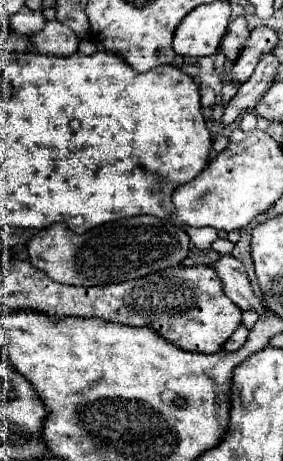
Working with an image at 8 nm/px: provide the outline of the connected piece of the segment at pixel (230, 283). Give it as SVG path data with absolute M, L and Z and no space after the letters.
M222 256L214 264L214 270L220 276L220 280L224 282L226 296L230 296L244 312L254 310L256 314L260 314L260 318L266 316L266 308L264 308L262 300L254 294L252 284L246 276L246 268L234 256Z

